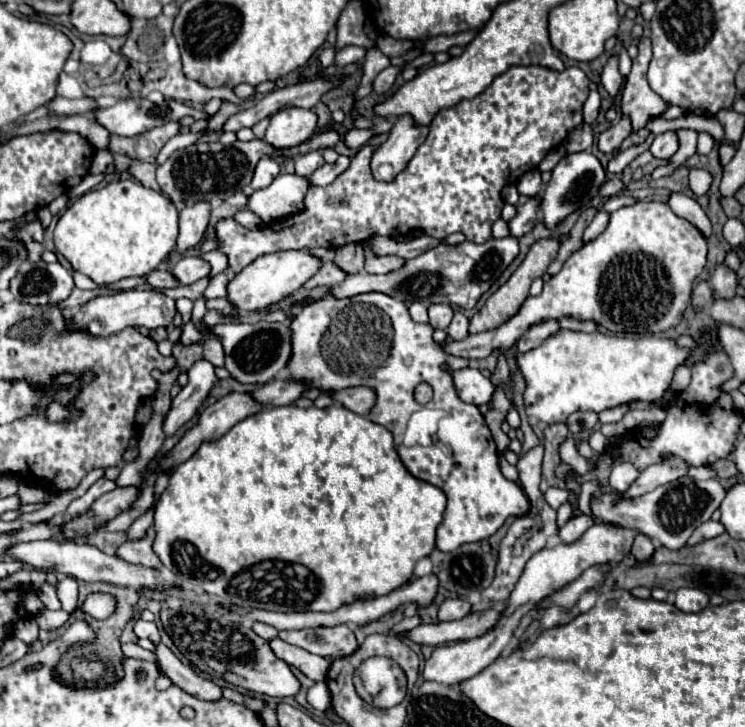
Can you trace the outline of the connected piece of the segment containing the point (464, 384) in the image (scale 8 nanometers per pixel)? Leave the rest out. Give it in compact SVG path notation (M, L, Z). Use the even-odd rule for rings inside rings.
M467 367L453 373L453 379L455 379L457 395L465 403L473 403L479 407L479 405L489 405L493 401L493 393L497 391L497 385L481 371Z

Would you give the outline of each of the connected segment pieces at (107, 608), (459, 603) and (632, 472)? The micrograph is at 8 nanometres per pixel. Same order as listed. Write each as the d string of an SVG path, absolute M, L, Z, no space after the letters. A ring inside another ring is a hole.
M93 593L87 597L83 609L87 615L95 619L105 619L115 611L115 597L105 595L105 593Z
M445 599L439 607L439 621L455 621L471 613L471 603L465 599Z
M617 461L613 471L611 471L611 477L609 477L609 485L619 491L619 493L625 493L627 487L631 487L631 483L639 477L639 469L635 463L631 461Z

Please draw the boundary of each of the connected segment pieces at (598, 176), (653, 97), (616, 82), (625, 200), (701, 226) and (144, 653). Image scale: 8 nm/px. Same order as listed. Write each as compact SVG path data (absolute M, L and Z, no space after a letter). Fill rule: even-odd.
M589 151L567 153L553 169L553 177L547 185L547 191L541 195L541 211L543 211L545 225L549 229L553 229L569 213L577 211L577 209L585 209L589 205L589 201L597 195L597 191L603 183L605 183L605 169L601 167L599 159L593 153L589 153Z
M641 37L639 55L633 59L631 73L625 77L621 87L621 103L619 109L623 115L631 119L633 131L643 129L649 123L649 117L659 117L669 107L665 99L661 99L647 83L647 69L651 63L651 39Z
M613 55L613 57L609 57L609 61L601 73L601 85L609 91L609 95L617 95L621 83L623 83L623 77L619 73L619 55Z
M615 195L615 197L611 197L605 205L603 205L603 211L607 211L607 213L613 213L613 211L617 211L617 209L621 209L621 207L625 207L625 205L631 205L631 203L635 203L637 199L633 199L633 197L629 197L629 195Z
M671 193L667 205L671 207L671 211L679 217L685 217L687 221L691 221L705 237L711 235L711 221L705 215L705 211L699 207L697 201L693 201L691 197L683 195L683 193Z
M123 643L121 649L123 649L123 653L125 653L127 657L137 657L137 659L145 659L145 661L155 661L155 655L151 655L151 651L147 651L147 649L143 649L143 647L135 645L135 643Z

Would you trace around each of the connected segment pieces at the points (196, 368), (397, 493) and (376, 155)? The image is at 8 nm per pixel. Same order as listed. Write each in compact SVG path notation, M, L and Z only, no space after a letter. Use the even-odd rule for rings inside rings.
M201 359L187 371L187 385L181 387L179 395L173 399L173 405L163 421L165 435L173 435L183 423L187 423L199 407L209 399L213 387L217 387L219 377L215 375L215 367Z
M331 405L325 409L317 407L267 407L259 413L249 415L247 419L233 425L221 439L203 443L199 451L185 463L173 469L169 477L169 487L159 495L153 509L153 527L155 541L153 551L161 559L161 563L183 583L201 587L203 591L217 595L223 603L247 607L247 609L265 609L265 611L337 611L343 605L349 605L357 599L389 595L399 589L413 577L413 567L419 559L431 555L435 549L435 529L443 519L447 499L443 491L427 481L413 477L405 465L401 463L395 447L393 435L367 417L355 415L345 407Z
M409 115L397 117L387 141L371 155L373 177L377 181L393 181L409 165L427 131L427 127L417 127Z

